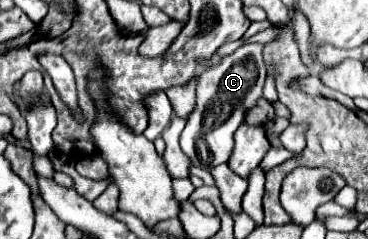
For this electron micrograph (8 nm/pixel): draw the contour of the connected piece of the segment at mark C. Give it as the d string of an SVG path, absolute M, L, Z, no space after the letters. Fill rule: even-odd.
M245 44L237 48L231 56L225 56L219 66L203 70L197 86L197 106L189 114L187 126L181 132L179 142L183 152L197 152L199 146L211 144L213 140L213 156L189 156L193 166L211 170L229 158L233 146L233 132L243 122L245 110L255 106L255 102L261 98L263 84L265 84L263 44Z

